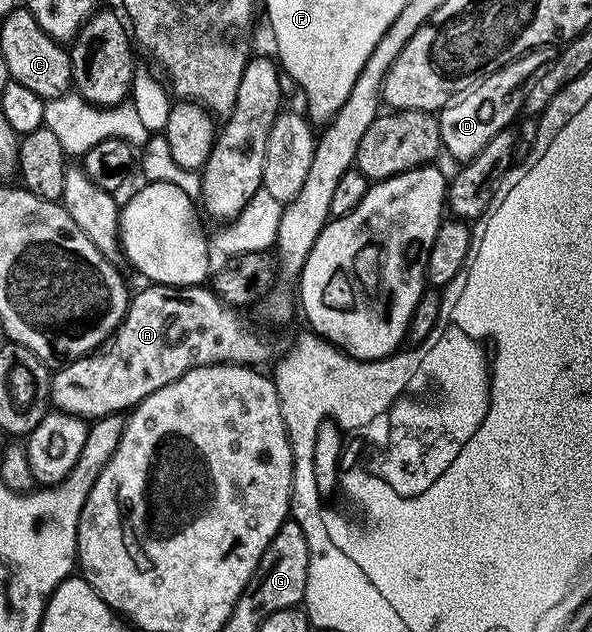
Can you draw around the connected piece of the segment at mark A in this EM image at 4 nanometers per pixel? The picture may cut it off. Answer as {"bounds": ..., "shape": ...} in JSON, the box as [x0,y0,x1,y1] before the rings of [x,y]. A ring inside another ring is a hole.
{"bounds":[50,284,275,420],"shape":[[[146,284],[139,294],[130,299],[124,320],[114,331],[114,337],[105,346],[97,349],[85,358],[59,365],[50,379],[50,400],[55,410],[63,410],[77,418],[97,420],[109,414],[129,412],[143,402],[152,392],[180,380],[184,372],[197,366],[217,367],[219,364],[265,367],[270,357],[275,357],[270,342],[262,334],[250,330],[242,319],[241,309],[221,302],[209,285],[200,286],[159,286]]]}

